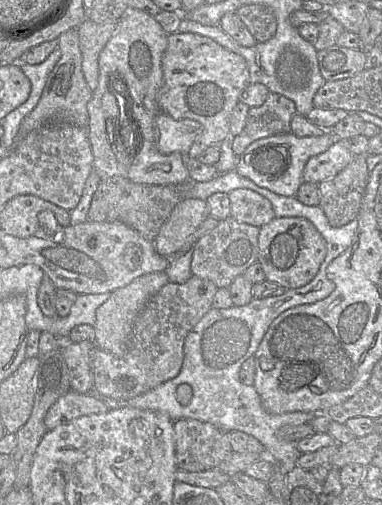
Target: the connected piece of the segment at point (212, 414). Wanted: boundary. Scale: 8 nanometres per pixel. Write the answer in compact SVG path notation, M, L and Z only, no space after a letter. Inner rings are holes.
M232 136L222 141L219 149L220 159L215 165L219 175L208 182L186 182L181 185L183 199L196 198L206 201L214 193L228 194L239 188L256 191L271 202L276 218L303 217L312 222L327 242L326 257L317 275L300 288L287 289L279 296L253 298L244 306L232 305L222 309L211 307L185 338L183 362L179 374L146 393L125 401L127 407L162 412L173 422L180 419L196 419L211 423L224 432L241 431L249 434L261 442L265 448L265 455L274 463L284 468L292 468L301 455L296 446L297 442L280 439L278 430L284 425L310 423L316 414L302 411L283 414L267 412L254 386L245 385L240 381L239 370L243 362L254 355L264 334L277 316L294 306L323 300L333 292L335 284L328 279L327 268L353 242L358 220L355 218L342 227L332 227L319 205L307 206L296 196L278 195L238 174L235 170L238 156L232 150ZM181 384L188 384L192 389L192 397L186 405L181 404L176 397L177 387Z

